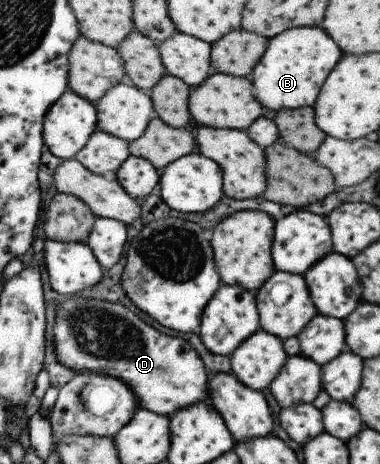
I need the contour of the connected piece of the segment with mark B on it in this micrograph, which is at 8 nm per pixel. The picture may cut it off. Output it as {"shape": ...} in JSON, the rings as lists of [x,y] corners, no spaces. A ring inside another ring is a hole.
{"shape":[[[298,27],[270,39],[262,60],[251,72],[255,97],[271,111],[314,107],[331,68],[342,56],[338,44],[322,27]]]}

